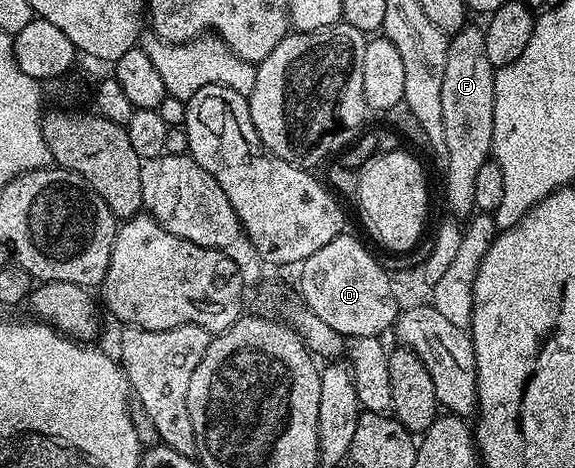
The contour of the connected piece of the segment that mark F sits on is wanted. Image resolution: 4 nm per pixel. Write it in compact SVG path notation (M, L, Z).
M481 27L461 28L448 40L448 59L444 61L444 86L440 86L441 113L443 115L445 145L448 146L449 165L444 173L446 179L446 204L454 218L469 217L475 211L476 174L492 156L494 146L494 111L496 90L494 89L495 68L488 62L486 33Z

